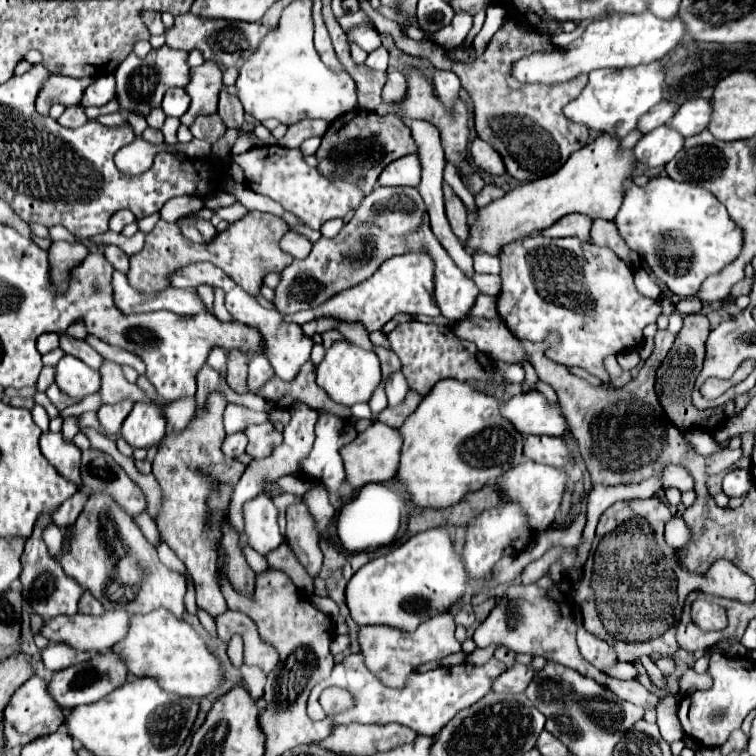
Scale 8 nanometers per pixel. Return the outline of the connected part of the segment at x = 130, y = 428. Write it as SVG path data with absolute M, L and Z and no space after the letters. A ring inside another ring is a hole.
M137 402L123 422L121 436L133 448L149 448L163 440L165 424L163 412L155 404Z

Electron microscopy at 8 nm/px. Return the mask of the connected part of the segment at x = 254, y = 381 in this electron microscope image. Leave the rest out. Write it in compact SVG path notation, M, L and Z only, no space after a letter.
M265 354L253 356L253 358L251 358L251 364L249 364L249 378L247 378L249 390L251 390L251 392L259 390L271 376L273 376L273 368L271 368L267 356L265 356Z

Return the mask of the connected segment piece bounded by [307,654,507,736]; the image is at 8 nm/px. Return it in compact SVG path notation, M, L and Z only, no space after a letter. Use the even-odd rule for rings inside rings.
M349 654L333 668L333 672L327 680L319 682L313 688L313 692L309 696L309 704L307 704L307 714L311 720L323 720L325 712L319 704L319 694L321 694L321 690L325 690L325 686L339 686L339 688L345 688L347 692L351 692L355 706L337 714L335 724L397 722L397 724L413 728L417 734L435 736L459 710L479 702L491 690L493 680L499 678L499 674L503 674L505 670L507 668L503 662L491 658L483 666L457 664L457 666L449 666L449 668L435 668L429 672L411 672L407 676L407 686L395 690L395 688L383 686L383 682L379 682L379 678L375 678L371 674L371 670L367 670L367 666L363 662L363 654Z

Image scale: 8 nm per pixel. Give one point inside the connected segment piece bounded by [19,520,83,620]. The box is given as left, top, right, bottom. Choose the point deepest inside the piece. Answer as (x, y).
(48, 591)

